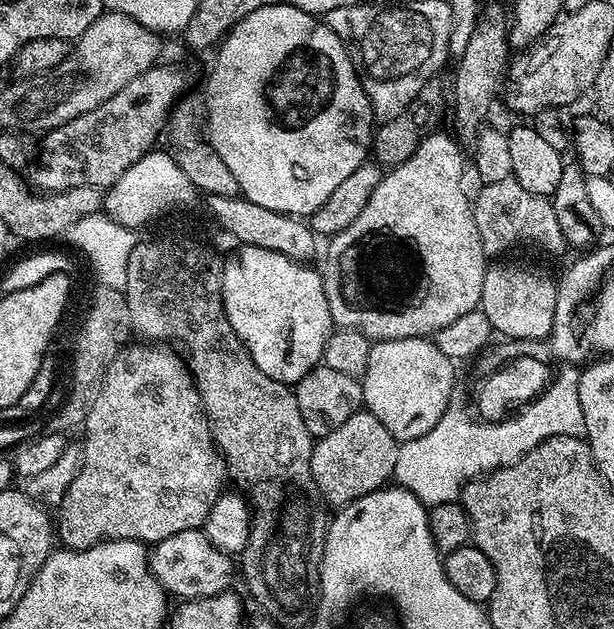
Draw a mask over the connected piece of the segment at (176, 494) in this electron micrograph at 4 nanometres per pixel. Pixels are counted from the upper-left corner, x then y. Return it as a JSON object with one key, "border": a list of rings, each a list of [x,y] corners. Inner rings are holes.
{"border":[[[132,350],[131,353],[124,354],[124,357],[120,358],[120,361],[116,362],[112,368],[108,376],[108,383],[104,387],[103,393],[98,396],[95,409],[89,409],[85,416],[82,423],[83,430],[84,444],[82,443],[80,451],[80,467],[74,480],[71,480],[70,486],[66,488],[63,500],[58,505],[58,511],[60,511],[58,538],[59,541],[60,538],[64,541],[61,543],[67,549],[85,550],[91,546],[97,546],[99,542],[114,538],[132,538],[136,542],[155,544],[166,540],[166,536],[174,536],[183,530],[195,530],[203,527],[210,508],[225,489],[226,467],[220,451],[212,441],[212,428],[207,414],[204,413],[204,405],[196,390],[196,383],[192,381],[192,371],[188,369],[185,359],[180,354],[175,358],[166,356],[165,353],[146,350]]]}

